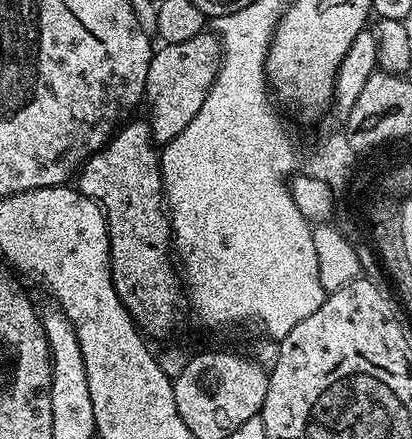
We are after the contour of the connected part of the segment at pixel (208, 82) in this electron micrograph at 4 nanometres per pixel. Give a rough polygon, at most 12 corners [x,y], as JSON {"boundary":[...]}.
{"boundary":[[204,30],[151,55],[144,108],[164,146],[196,118],[220,70]]}

